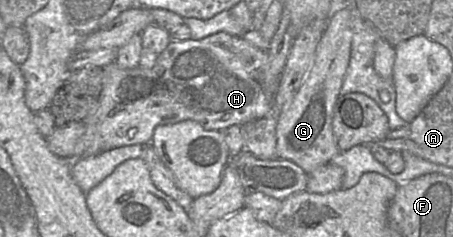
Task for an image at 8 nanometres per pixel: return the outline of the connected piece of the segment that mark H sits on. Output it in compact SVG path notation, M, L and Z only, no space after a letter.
M218 32L202 39L171 41L159 54L152 68L122 69L116 62L103 67L99 107L87 116L86 131L78 140L71 163L110 149L151 142L154 130L161 125L185 120L198 122L206 130L221 130L231 155L244 150L241 126L266 116L274 116L280 76L272 72L268 49L261 49L241 36Z

